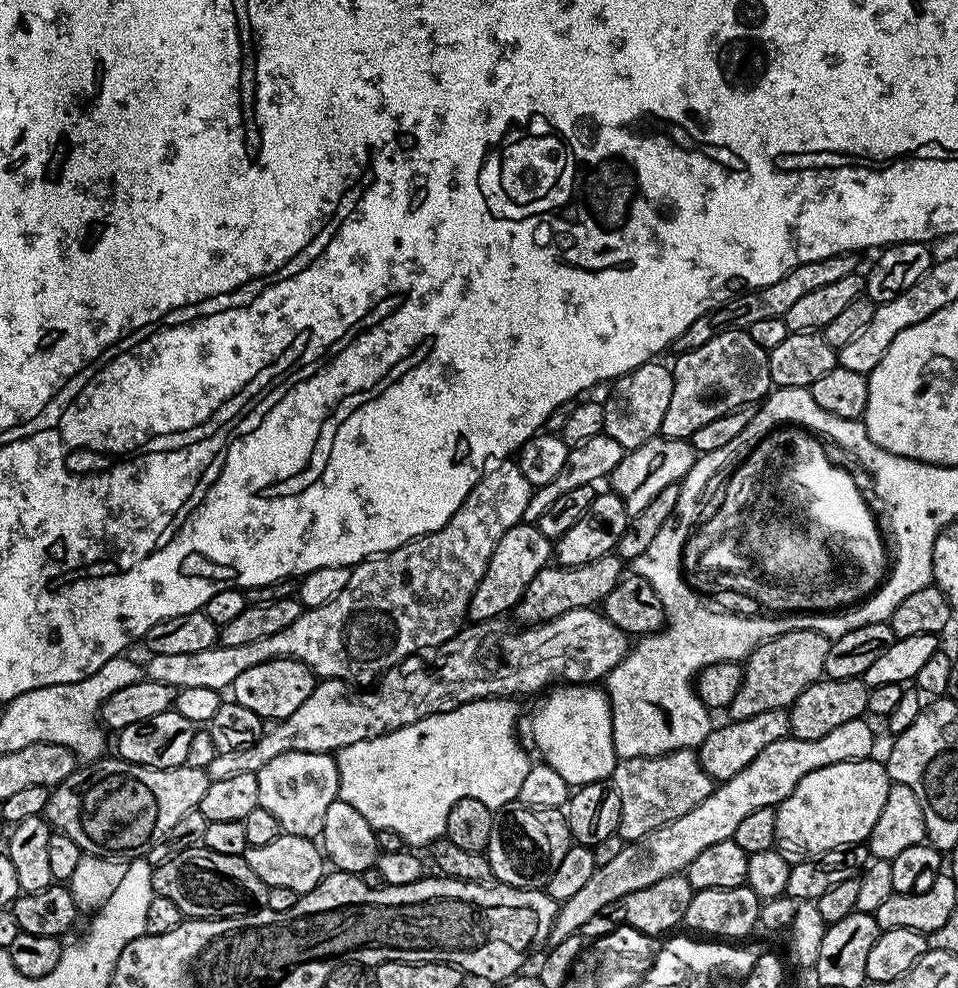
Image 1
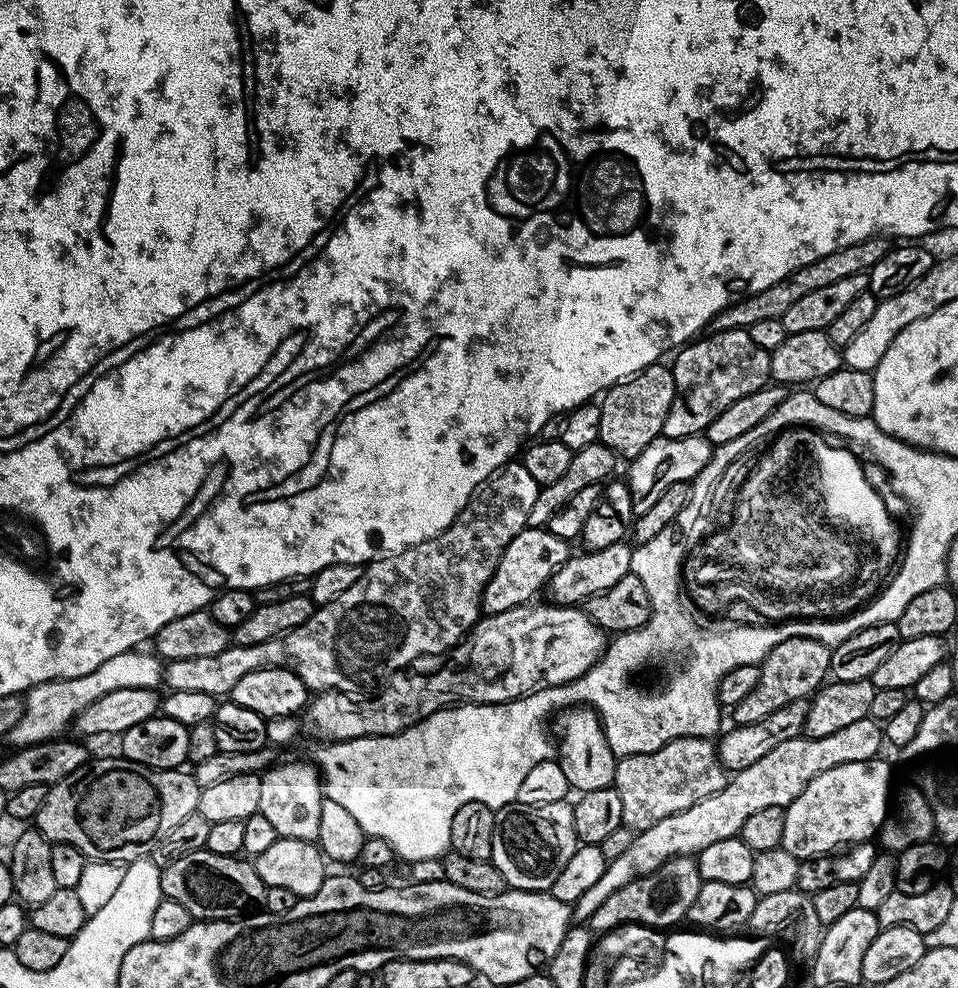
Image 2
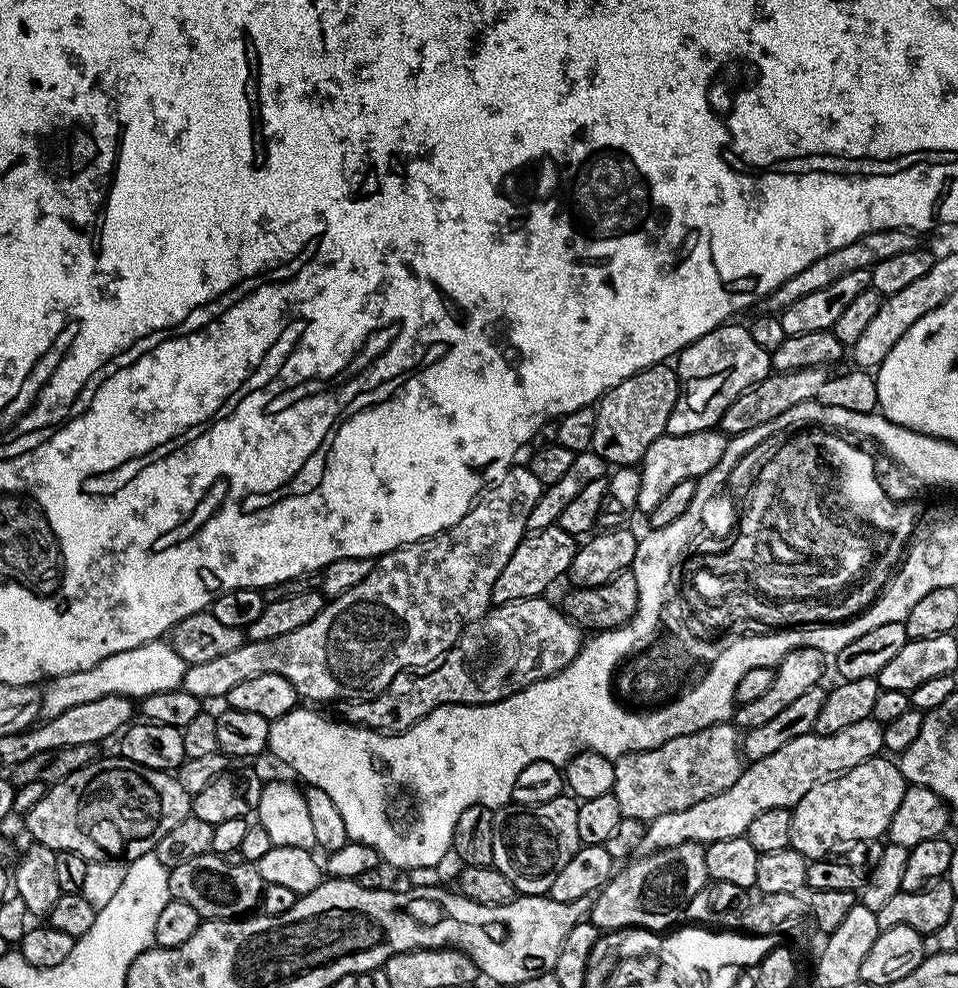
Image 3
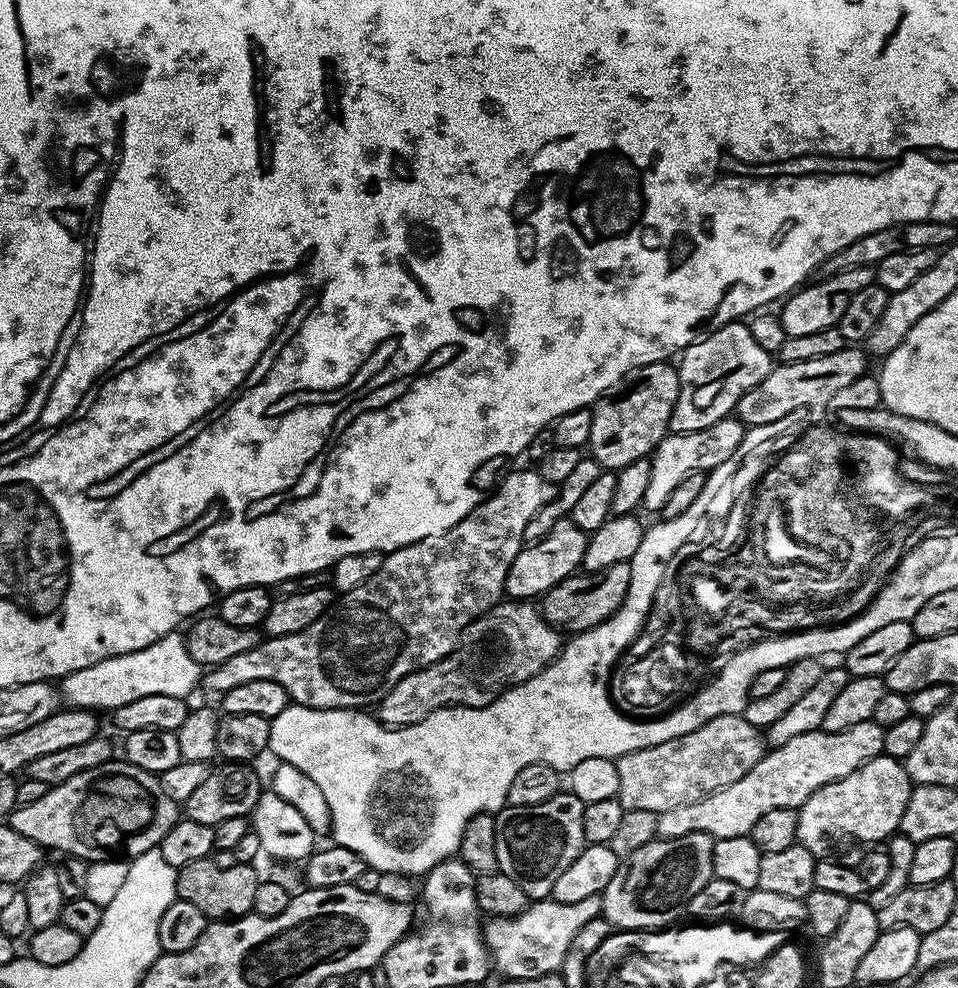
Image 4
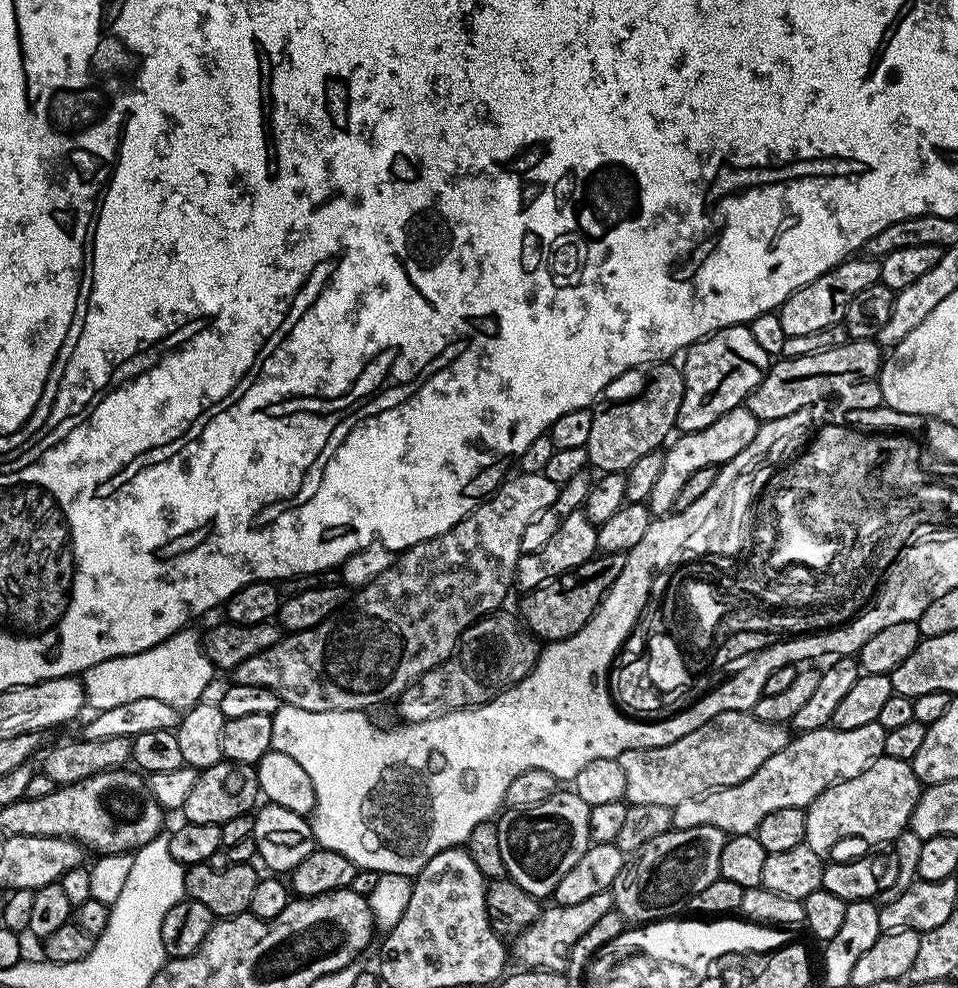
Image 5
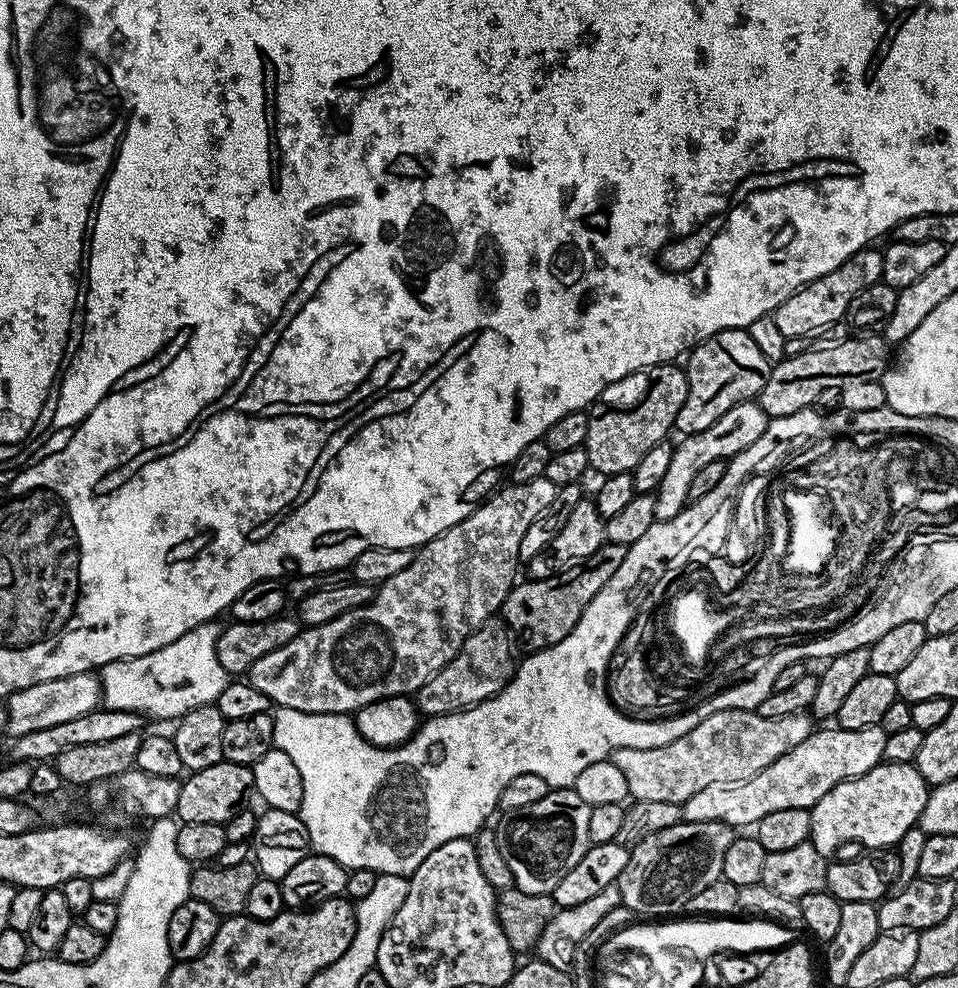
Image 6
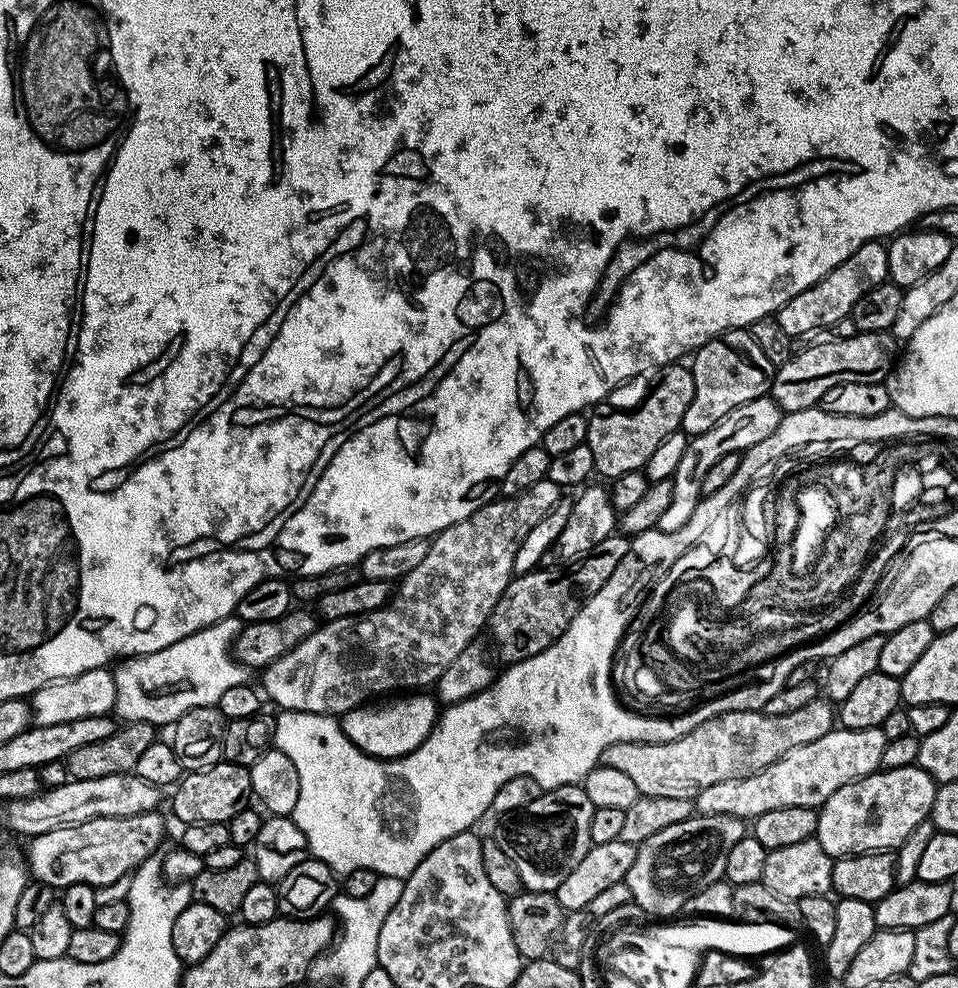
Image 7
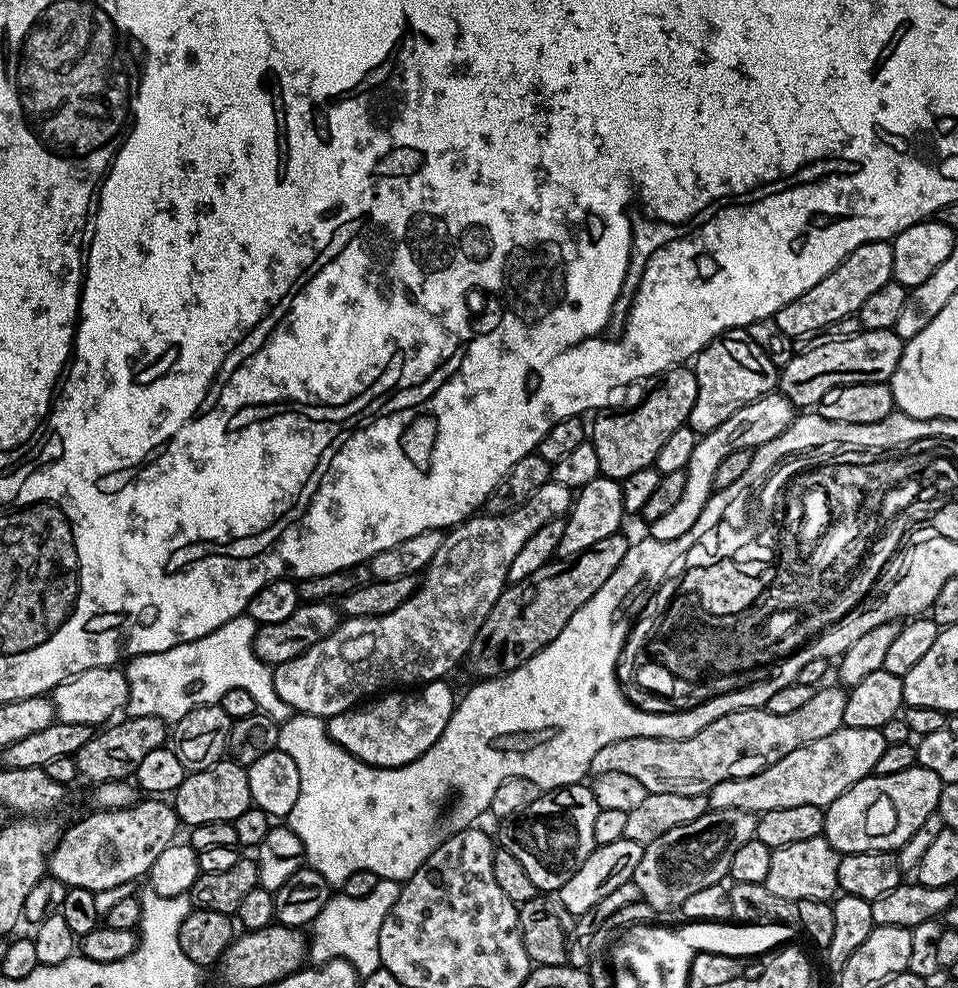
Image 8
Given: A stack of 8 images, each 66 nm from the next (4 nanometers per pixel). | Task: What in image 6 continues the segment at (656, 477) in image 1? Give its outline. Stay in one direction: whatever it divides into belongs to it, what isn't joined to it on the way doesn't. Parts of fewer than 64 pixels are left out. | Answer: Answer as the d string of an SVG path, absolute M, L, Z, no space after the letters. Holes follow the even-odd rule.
M755 399L744 400L738 406L726 410L726 414L722 414L722 418L714 422L714 426L696 432L693 436L684 436L681 444L675 445L674 459L670 462L670 467L654 494L657 521L663 522L674 518L686 507L689 503L690 482L694 482L694 477L697 476L698 470L702 470L702 466L715 460L727 461L742 450L746 450L746 446L754 446L754 442L765 438L769 419Z

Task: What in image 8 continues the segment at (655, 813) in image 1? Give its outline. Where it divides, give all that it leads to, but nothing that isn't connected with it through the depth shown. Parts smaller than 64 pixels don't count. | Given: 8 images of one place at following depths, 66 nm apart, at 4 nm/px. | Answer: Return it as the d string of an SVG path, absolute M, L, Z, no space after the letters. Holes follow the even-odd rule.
M820 686L813 691L810 699L799 710L791 714L770 714L767 707L743 708L741 712L731 712L698 730L690 738L671 740L670 738L622 738L618 742L610 742L610 746L602 746L598 754L590 761L589 773L593 777L610 774L614 770L627 774L642 782L648 792L654 794L686 794L687 796L703 796L718 782L726 782L734 778L750 778L786 758L786 754L794 754L802 746L810 742L818 742L818 738L826 738L826 734L834 734L839 728L844 727L846 714L847 691L843 687L824 688Z

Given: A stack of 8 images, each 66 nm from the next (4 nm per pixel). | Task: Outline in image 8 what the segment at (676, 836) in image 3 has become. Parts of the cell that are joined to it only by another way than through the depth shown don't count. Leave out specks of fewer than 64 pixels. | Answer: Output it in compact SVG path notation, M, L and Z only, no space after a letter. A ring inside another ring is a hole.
M839 728L834 734L826 734L826 738L818 738L818 742L810 742L794 750L794 754L786 754L786 758L774 762L774 766L750 778L718 782L718 786L706 793L708 807L718 810L750 810L757 814L766 810L778 810L782 806L818 806L825 809L830 802L834 802L834 798L850 790L854 782L875 773L884 745L878 728Z

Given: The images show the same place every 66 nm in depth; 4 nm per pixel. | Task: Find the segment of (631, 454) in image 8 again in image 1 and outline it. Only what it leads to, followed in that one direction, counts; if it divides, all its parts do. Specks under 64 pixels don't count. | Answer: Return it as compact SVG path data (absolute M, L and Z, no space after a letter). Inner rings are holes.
M649 362L630 370L625 376L611 381L608 397L603 397L604 430L603 435L614 438L618 446L631 450L650 442L660 435L662 418L670 407L670 398L674 394L674 378L671 367L666 363Z

